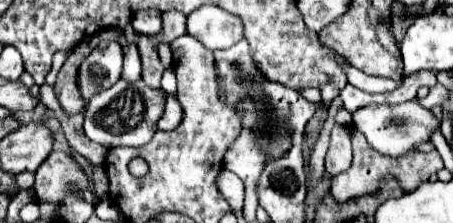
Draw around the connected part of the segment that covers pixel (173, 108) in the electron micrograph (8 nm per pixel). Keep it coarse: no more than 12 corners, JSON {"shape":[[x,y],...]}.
{"shape":[[166,95],[158,129],[172,131],[182,121],[176,95]]}

